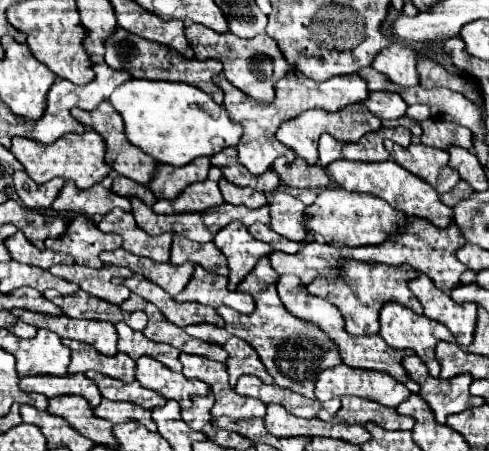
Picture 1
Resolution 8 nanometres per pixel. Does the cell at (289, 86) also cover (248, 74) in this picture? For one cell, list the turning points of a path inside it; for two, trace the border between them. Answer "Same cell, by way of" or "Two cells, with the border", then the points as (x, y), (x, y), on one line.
Two cells, with the border (222, 73), (235, 88), (242, 90), (247, 96), (261, 102), (273, 102), (275, 99), (276, 83), (285, 77), (290, 67)

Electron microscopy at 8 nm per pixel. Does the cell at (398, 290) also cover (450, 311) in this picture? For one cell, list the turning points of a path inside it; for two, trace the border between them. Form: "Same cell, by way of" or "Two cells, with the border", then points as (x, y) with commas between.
Two cells, with the border (418, 273), (417, 278), (411, 280), (408, 285), (415, 298), (421, 303), (423, 315)

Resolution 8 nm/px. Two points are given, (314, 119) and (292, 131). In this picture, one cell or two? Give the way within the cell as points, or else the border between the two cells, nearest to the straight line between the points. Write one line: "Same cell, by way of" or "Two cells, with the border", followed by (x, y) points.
Same cell, by way of (303, 130)

